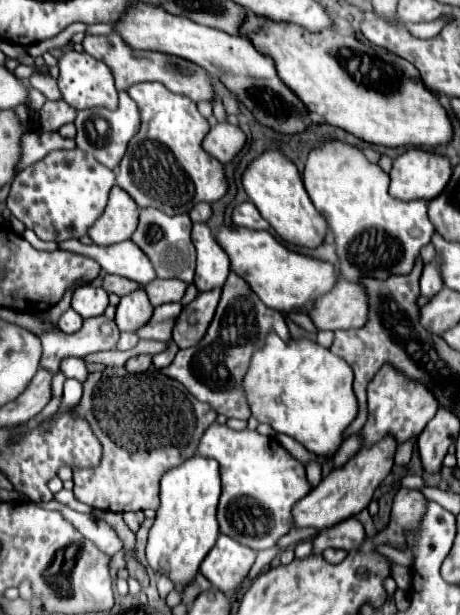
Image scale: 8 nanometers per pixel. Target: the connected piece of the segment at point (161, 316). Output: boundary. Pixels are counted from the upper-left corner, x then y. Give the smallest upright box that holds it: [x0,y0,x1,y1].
[137,304,181,342]

